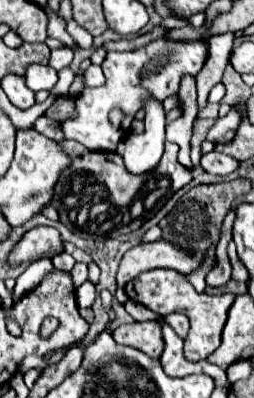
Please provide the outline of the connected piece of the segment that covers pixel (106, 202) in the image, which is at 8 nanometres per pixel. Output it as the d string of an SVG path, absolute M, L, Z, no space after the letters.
M61 140L59 146L69 154L71 164L57 180L51 204L57 208L59 220L85 240L107 240L137 230L153 218L179 188L193 180L193 172L177 160L179 146L171 142L165 142L165 154L157 168L145 174L131 174L117 152L93 152L73 140Z

